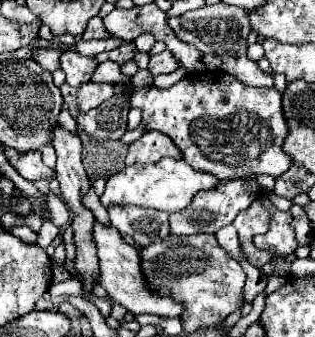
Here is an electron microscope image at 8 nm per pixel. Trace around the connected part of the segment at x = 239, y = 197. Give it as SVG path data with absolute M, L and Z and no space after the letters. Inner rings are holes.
M231 179L227 183L219 183L211 191L199 191L191 205L183 211L177 211L169 217L171 233L175 235L193 235L193 233L217 233L221 227L233 223L233 219L245 211L255 199L259 197L259 185L257 181L249 179Z

